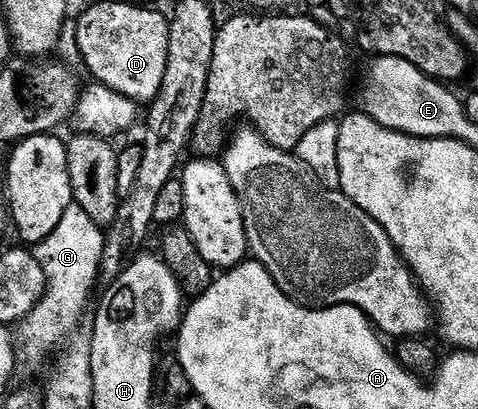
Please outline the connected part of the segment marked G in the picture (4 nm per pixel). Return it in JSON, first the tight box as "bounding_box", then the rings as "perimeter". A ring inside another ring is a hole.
{"bounding_box":[21,202,105,356],"perimeter":[[[72,202],[69,210],[65,210],[65,218],[57,222],[57,230],[34,245],[34,254],[47,275],[47,291],[40,303],[21,321],[23,340],[27,343],[29,355],[43,356],[53,351],[78,330],[87,312],[91,291],[101,276],[95,270],[95,260],[105,260],[99,254],[99,244],[105,240],[103,232],[104,229],[95,224],[89,214],[85,214],[80,204]]]}

